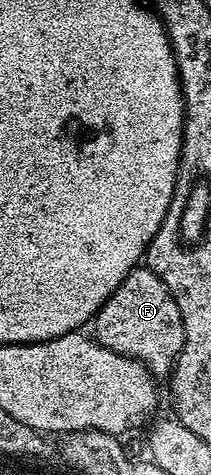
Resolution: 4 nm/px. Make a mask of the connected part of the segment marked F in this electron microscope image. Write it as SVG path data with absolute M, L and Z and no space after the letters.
M148 267L131 270L127 279L115 287L107 303L103 303L98 311L96 325L95 339L100 345L121 357L140 361L157 379L168 378L172 374L173 364L183 351L183 315L179 315L179 307L175 307L175 299L171 299L171 291L167 291L163 279Z

